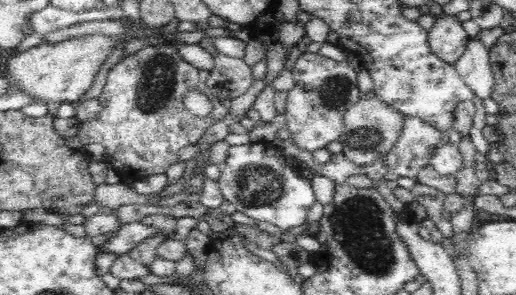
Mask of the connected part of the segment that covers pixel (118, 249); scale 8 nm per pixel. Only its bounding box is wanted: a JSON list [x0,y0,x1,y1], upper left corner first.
[98,222,162,255]

